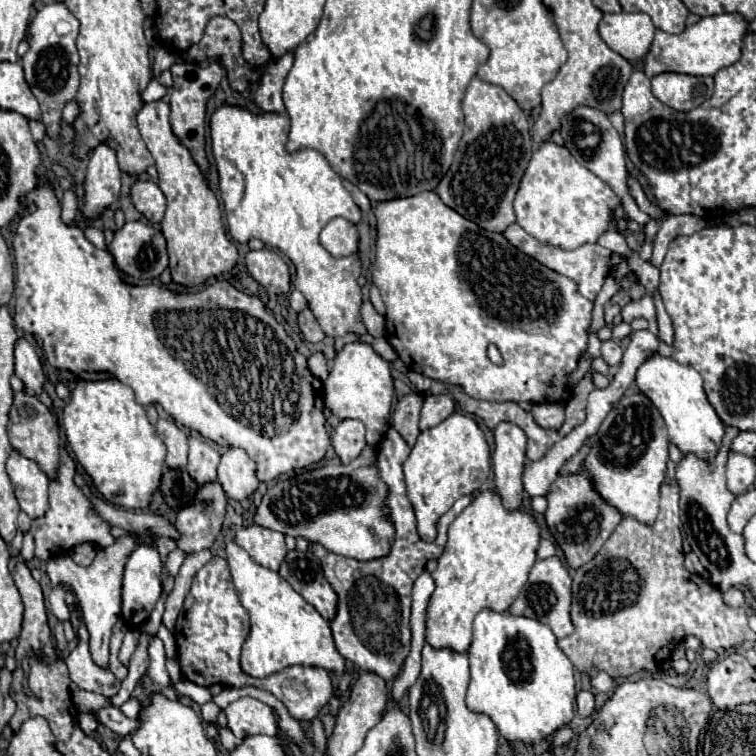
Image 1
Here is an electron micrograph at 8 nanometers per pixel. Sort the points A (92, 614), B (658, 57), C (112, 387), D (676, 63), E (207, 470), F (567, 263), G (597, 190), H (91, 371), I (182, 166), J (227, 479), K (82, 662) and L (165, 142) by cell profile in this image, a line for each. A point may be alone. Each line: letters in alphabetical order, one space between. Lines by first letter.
A
B D
C
E
F
G
H
I L
J
K

